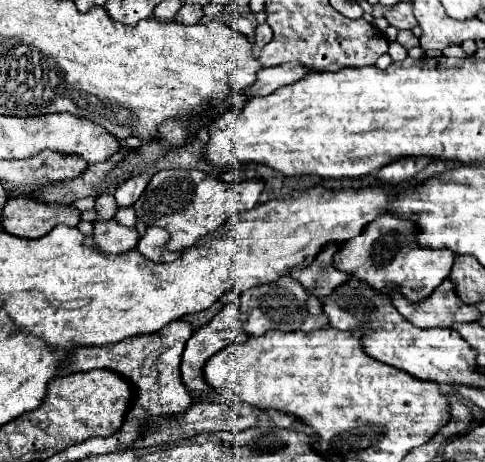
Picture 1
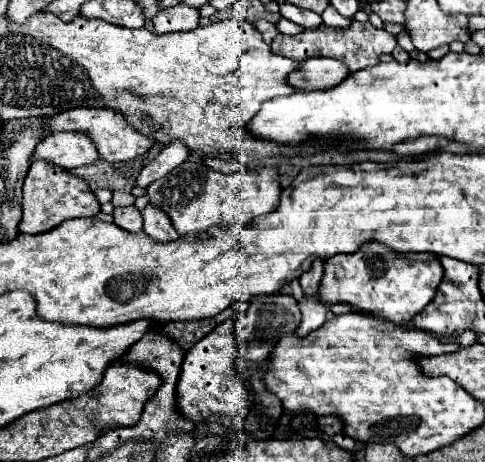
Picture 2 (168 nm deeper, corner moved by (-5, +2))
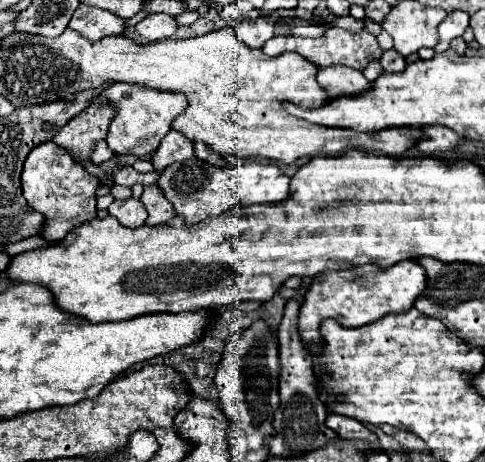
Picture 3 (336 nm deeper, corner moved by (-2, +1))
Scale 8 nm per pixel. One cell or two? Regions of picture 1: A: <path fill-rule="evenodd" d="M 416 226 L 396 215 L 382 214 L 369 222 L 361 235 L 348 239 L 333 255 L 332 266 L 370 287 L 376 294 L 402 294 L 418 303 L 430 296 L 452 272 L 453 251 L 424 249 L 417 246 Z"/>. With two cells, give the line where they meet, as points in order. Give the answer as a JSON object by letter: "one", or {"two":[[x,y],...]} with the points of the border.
{"A":"one"}

